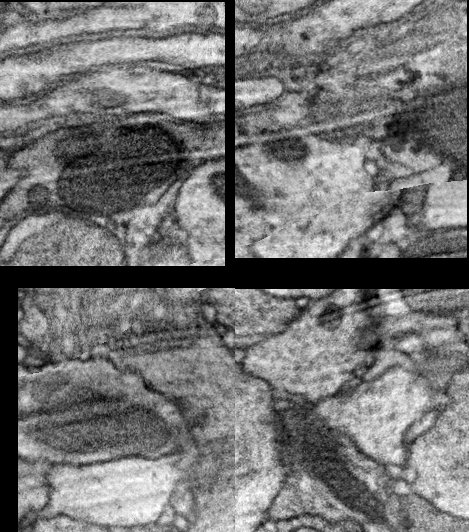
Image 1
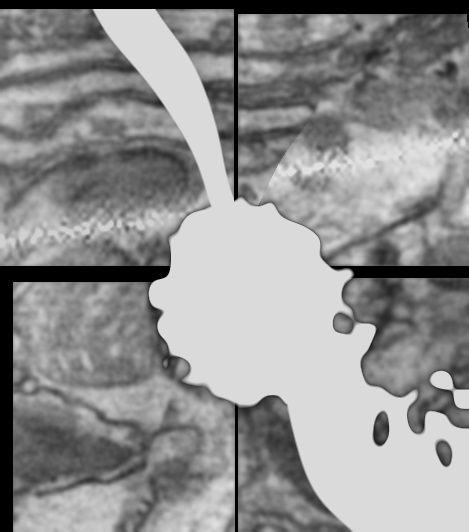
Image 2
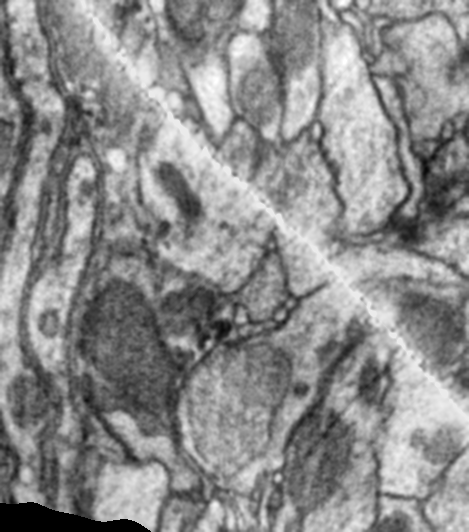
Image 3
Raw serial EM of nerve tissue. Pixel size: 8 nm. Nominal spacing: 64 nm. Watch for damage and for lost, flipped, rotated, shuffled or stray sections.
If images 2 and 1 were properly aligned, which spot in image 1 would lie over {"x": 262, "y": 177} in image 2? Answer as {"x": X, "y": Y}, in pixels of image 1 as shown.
{"x": 247, "y": 155}

